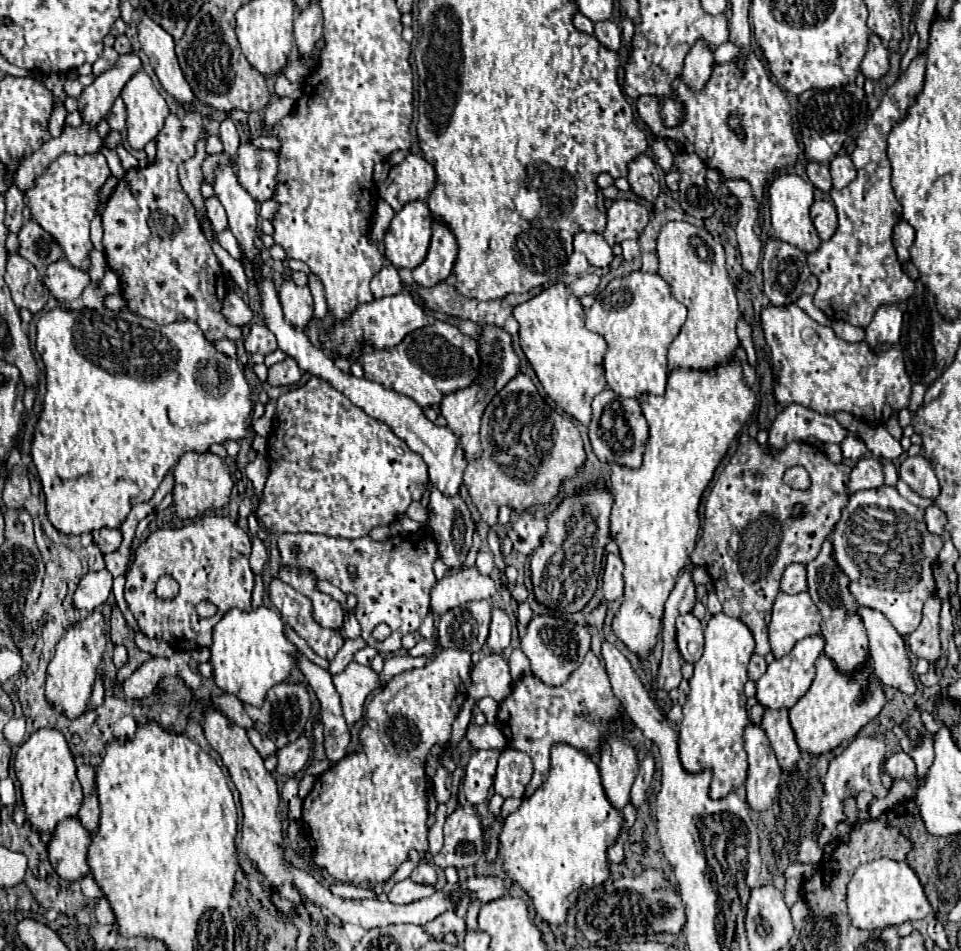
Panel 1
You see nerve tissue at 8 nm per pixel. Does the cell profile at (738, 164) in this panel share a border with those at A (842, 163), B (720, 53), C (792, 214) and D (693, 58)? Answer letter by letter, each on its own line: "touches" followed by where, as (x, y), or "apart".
A: apart
B: touches (725, 63)
C: touches (774, 177)
D: touches (704, 85)

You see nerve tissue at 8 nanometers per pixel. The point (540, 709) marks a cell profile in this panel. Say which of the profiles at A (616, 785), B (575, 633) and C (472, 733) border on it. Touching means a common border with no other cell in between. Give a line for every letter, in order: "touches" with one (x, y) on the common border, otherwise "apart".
A: touches (604, 742)
B: touches (565, 680)
C: touches (502, 734)

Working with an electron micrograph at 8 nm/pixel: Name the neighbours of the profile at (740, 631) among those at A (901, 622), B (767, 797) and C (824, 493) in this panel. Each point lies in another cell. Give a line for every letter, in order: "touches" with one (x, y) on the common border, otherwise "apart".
A: apart
B: touches (745, 755)
C: touches (746, 626)

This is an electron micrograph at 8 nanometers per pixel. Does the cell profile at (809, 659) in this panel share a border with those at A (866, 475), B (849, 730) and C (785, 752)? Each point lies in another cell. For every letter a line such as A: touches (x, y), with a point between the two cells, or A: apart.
A: apart
B: touches (810, 683)
C: touches (777, 708)

